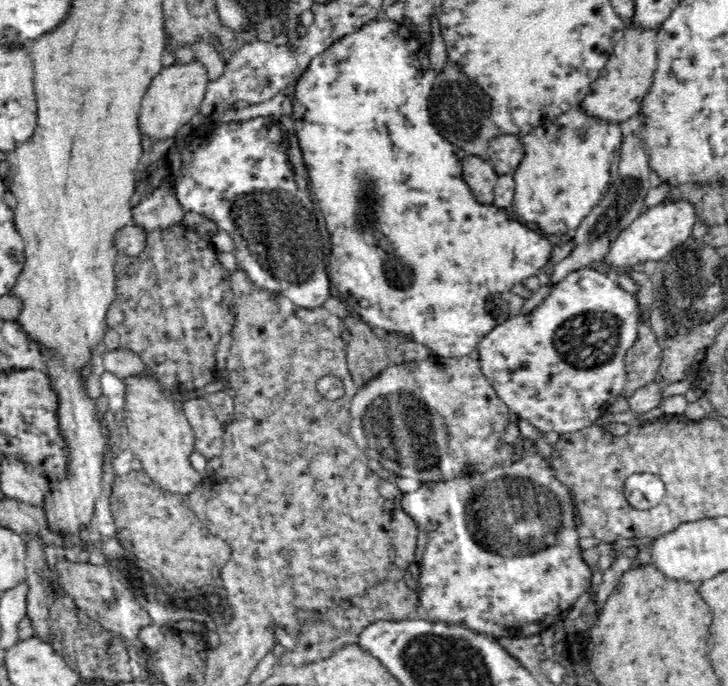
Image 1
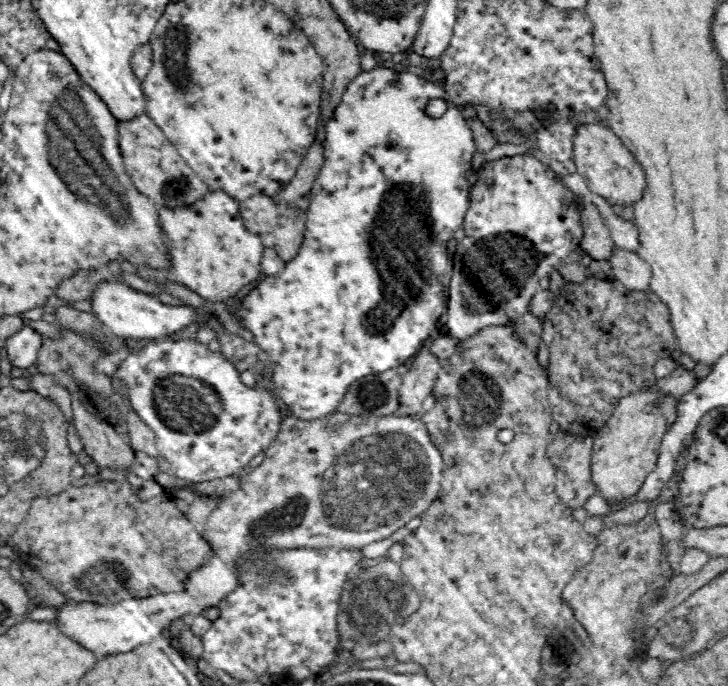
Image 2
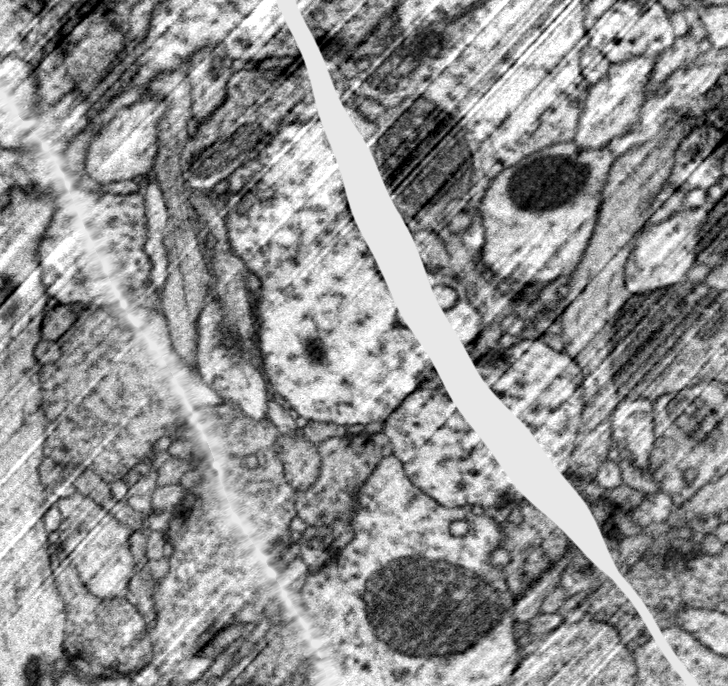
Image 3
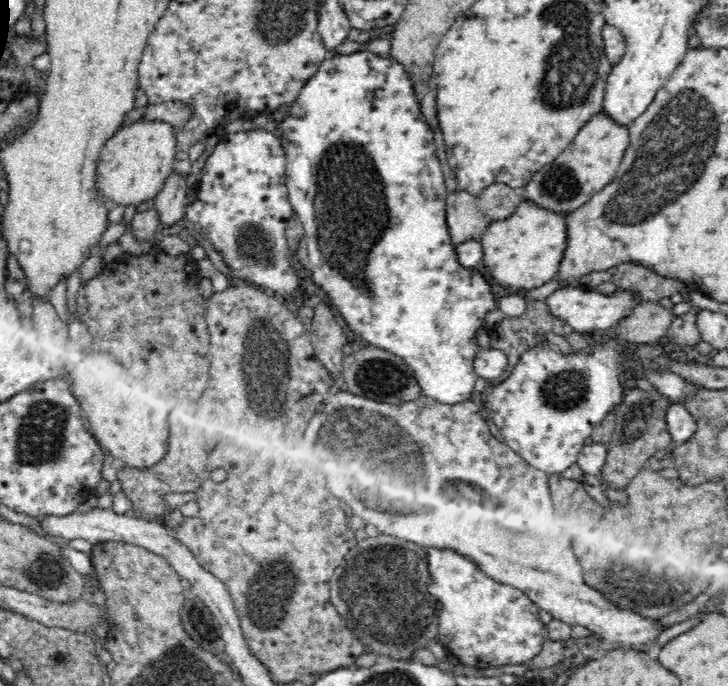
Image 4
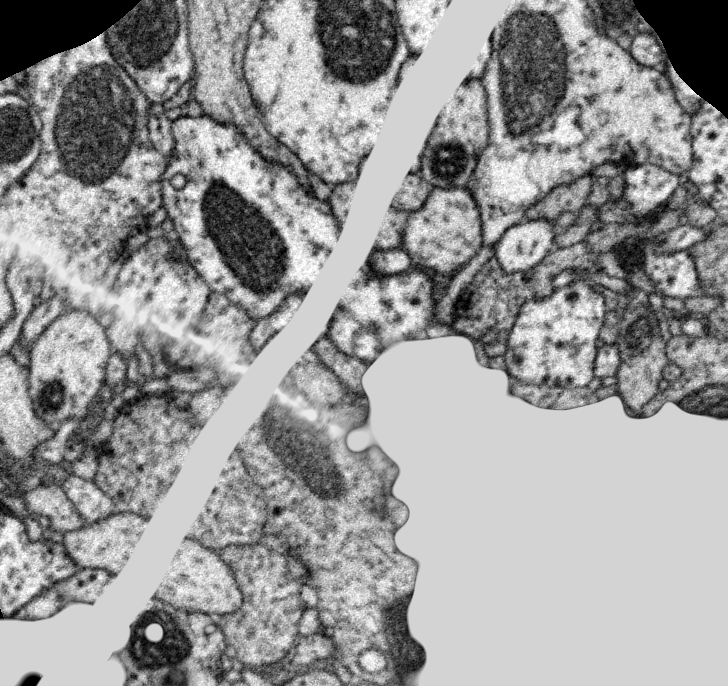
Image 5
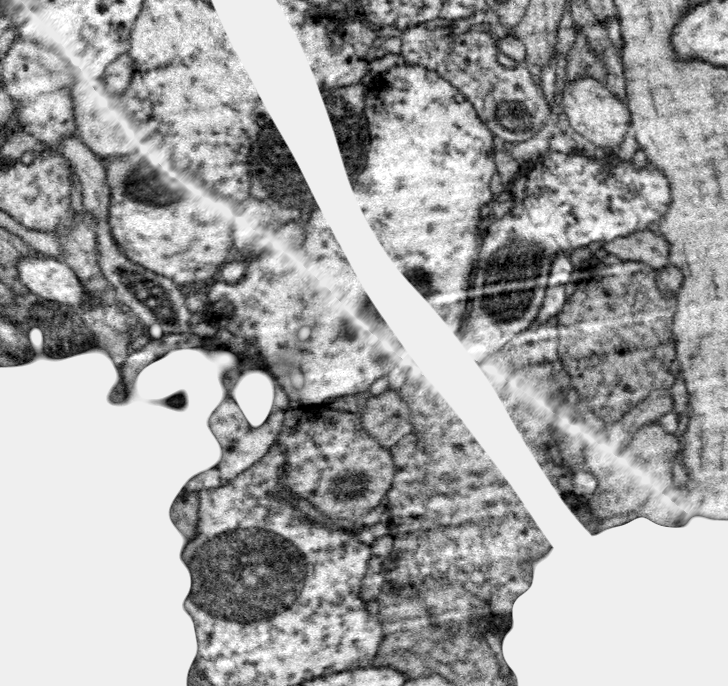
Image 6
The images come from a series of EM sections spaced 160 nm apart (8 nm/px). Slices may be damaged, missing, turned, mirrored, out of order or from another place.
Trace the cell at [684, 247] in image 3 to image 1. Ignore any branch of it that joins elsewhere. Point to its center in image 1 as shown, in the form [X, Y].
[658, 230]

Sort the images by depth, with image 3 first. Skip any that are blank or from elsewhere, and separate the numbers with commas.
3, 6, 1, 2, 4, 5

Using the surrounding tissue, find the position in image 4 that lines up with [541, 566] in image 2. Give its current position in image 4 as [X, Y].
[219, 546]

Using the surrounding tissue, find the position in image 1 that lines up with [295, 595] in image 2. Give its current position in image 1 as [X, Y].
[491, 542]

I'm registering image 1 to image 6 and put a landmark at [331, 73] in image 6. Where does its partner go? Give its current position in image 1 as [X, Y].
[459, 30]

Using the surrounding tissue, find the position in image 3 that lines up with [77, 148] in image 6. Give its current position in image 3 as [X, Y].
[619, 157]

